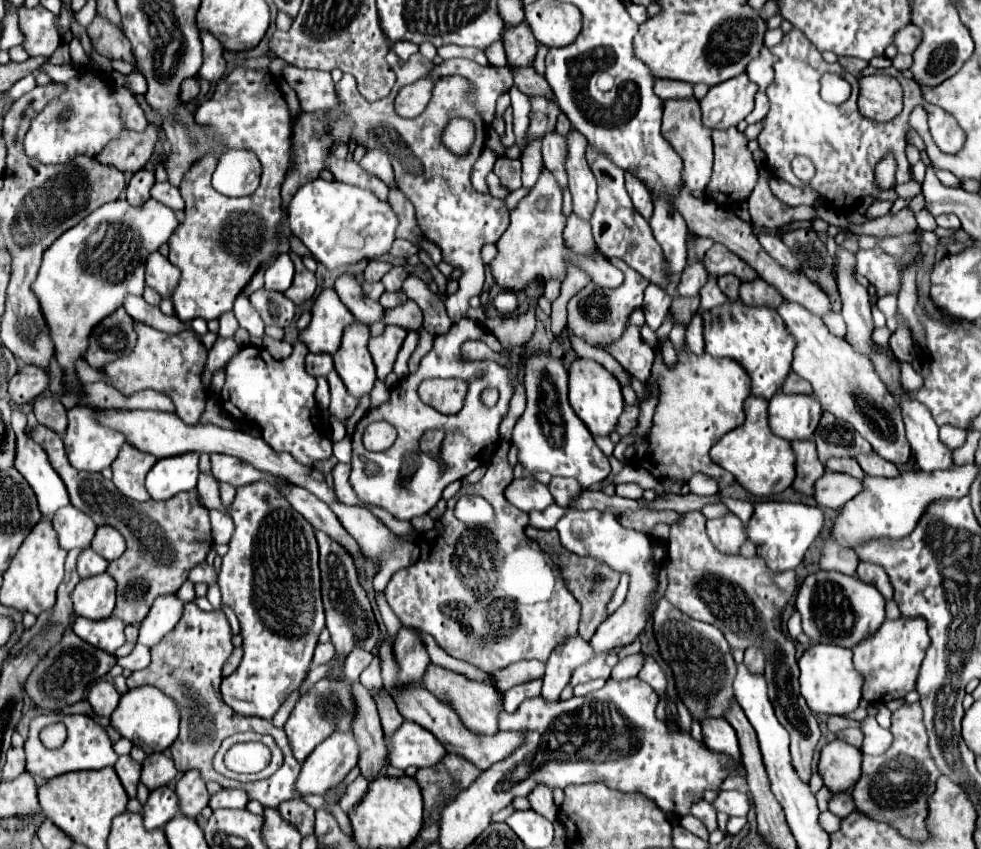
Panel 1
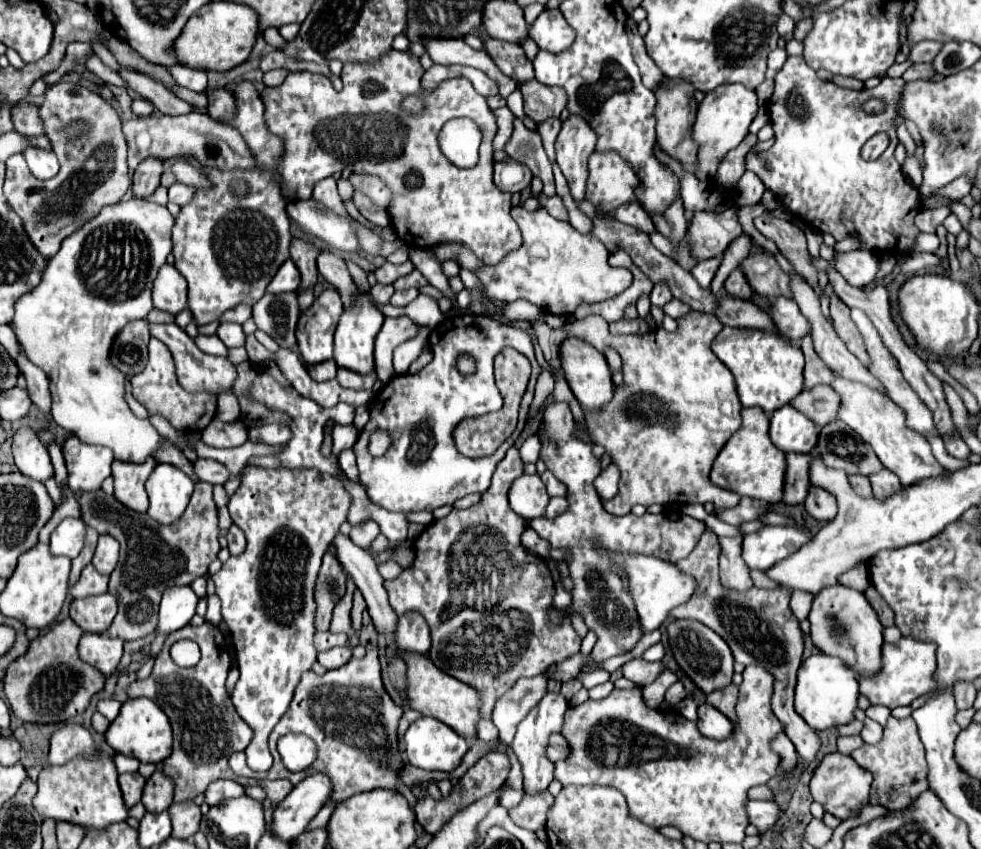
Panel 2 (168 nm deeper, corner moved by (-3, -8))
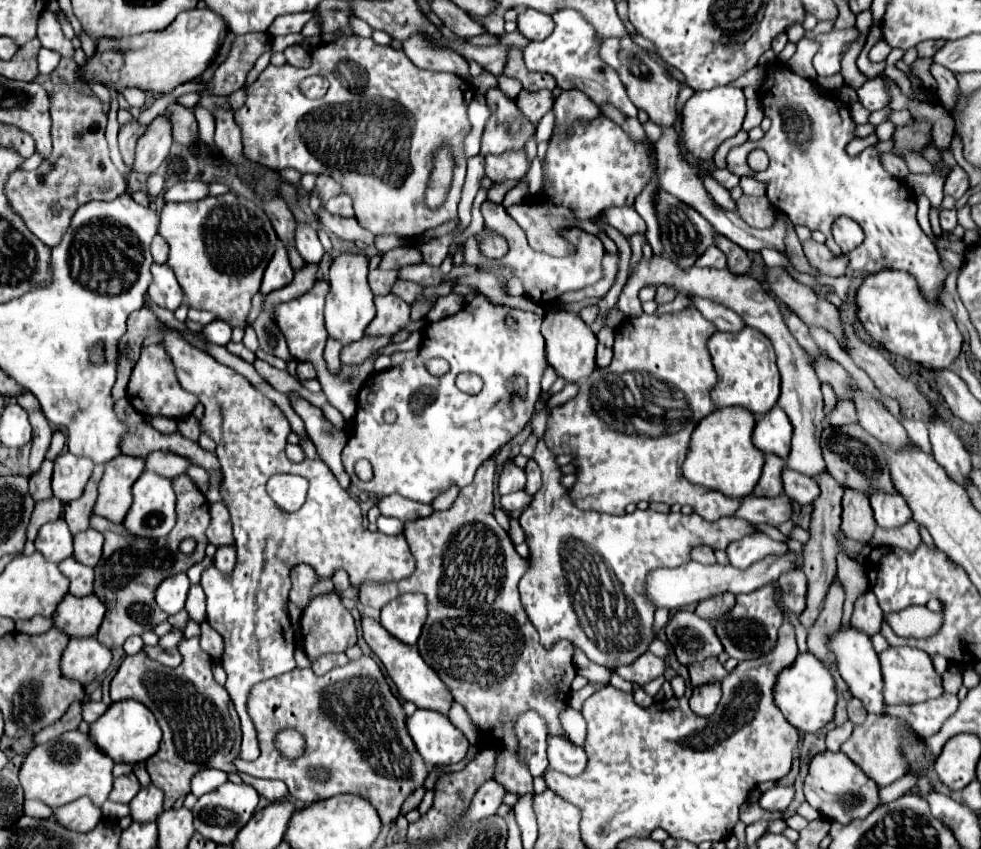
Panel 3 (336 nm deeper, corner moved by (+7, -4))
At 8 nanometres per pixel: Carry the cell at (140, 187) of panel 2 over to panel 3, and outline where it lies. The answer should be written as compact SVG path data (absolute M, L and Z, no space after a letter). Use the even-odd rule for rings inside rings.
M163 110L139 138L133 168L143 174L155 174L161 162L167 158L171 144L171 122L167 122L167 110Z

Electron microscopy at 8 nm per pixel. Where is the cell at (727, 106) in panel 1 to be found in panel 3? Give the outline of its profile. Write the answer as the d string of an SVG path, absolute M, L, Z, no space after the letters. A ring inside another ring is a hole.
M719 86L705 92L695 92L683 106L683 142L697 160L711 160L715 150L741 130L745 118L745 96L739 88Z

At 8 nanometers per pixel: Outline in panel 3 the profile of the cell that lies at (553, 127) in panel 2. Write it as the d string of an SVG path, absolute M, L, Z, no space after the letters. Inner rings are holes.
M521 90L517 96L517 106L523 114L537 126L539 120L553 108L553 92L551 90Z

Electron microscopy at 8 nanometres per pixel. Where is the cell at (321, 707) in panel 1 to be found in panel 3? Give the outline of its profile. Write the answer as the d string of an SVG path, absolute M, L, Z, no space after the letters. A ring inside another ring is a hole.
M363 656L357 662L349 662L347 666L333 668L321 678L315 676L311 668L295 668L287 674L281 674L279 678L263 680L249 692L247 710L257 730L261 756L255 762L245 762L245 772L257 778L283 780L289 788L289 794L301 802L327 800L337 794L359 794L375 806L383 826L389 826L397 820L407 796L421 788L427 778L427 766L423 758L419 758L419 752L415 750L415 744L407 734L407 714L403 710L403 704L391 692L379 664L369 656ZM285 728L293 728L305 738L305 752L295 760L285 758L275 748L275 736ZM315 766L331 768L331 778L327 782L313 782L309 778L309 768Z

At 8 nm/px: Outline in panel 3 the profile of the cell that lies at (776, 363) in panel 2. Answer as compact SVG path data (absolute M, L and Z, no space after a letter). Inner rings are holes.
M745 328L735 334L715 332L709 338L707 346L717 372L717 386L713 386L711 390L715 406L741 406L751 410L755 416L763 416L777 404L781 378L775 364L775 352L767 336L763 336L755 328Z

